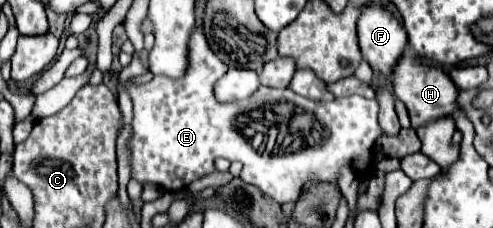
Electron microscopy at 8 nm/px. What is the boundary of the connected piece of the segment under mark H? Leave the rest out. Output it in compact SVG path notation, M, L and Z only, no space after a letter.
M401 55L397 65L393 67L393 93L399 101L405 103L409 117L411 117L411 125L419 127L425 125L433 119L451 115L455 111L455 99L457 99L457 87L451 81L449 75L445 75L445 71L441 67L433 67L433 65L425 65L419 59L415 59L413 55Z

